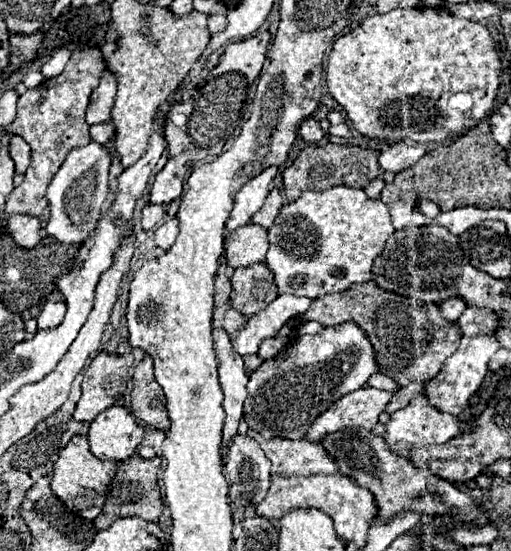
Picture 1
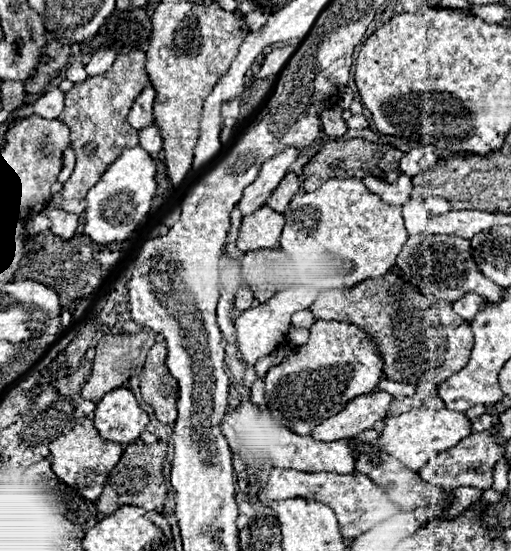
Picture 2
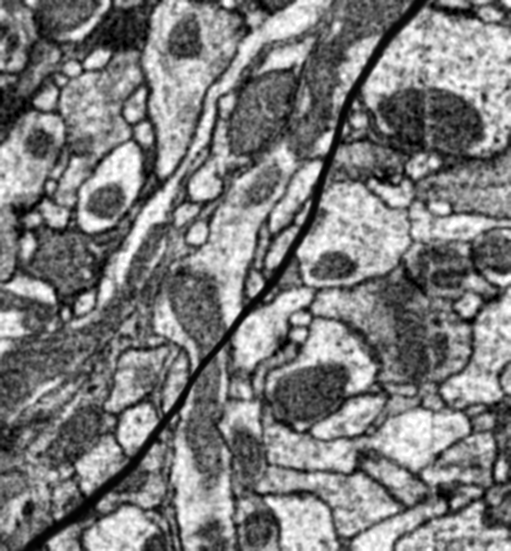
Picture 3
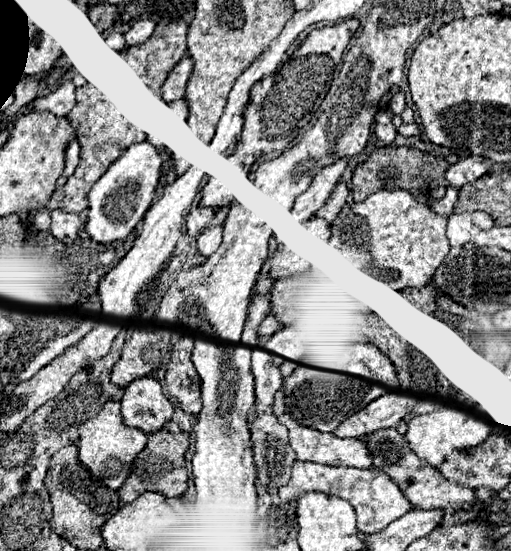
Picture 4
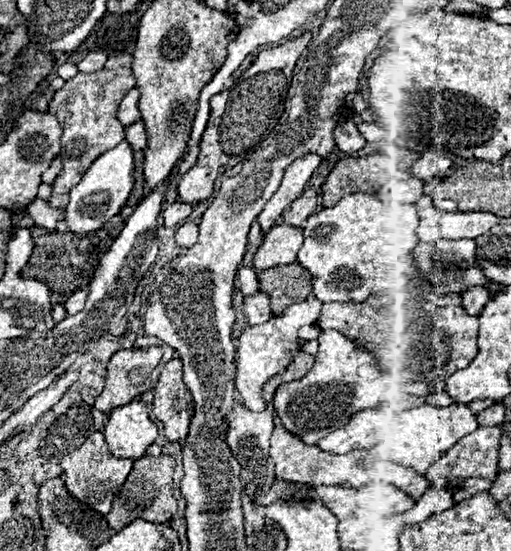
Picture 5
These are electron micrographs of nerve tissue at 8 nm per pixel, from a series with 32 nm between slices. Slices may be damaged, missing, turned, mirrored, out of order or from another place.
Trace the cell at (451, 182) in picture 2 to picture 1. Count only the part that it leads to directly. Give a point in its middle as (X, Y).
(474, 171)

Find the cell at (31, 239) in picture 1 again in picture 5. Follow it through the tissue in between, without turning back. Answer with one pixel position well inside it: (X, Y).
(47, 218)

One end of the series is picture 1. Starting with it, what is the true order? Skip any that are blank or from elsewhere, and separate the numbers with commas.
1, 4, 2, 3, 5

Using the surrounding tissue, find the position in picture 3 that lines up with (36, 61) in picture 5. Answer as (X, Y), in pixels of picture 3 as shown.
(42, 57)

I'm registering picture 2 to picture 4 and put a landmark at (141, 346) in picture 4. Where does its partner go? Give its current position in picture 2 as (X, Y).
(112, 360)

